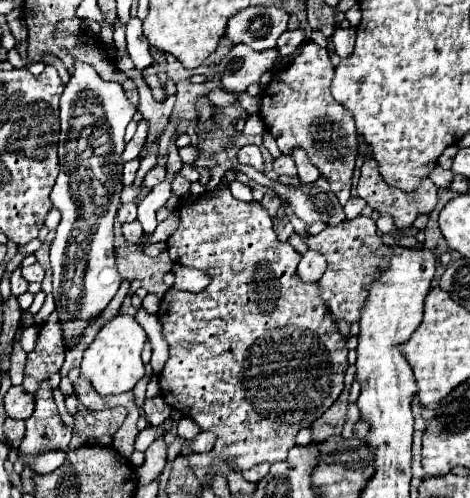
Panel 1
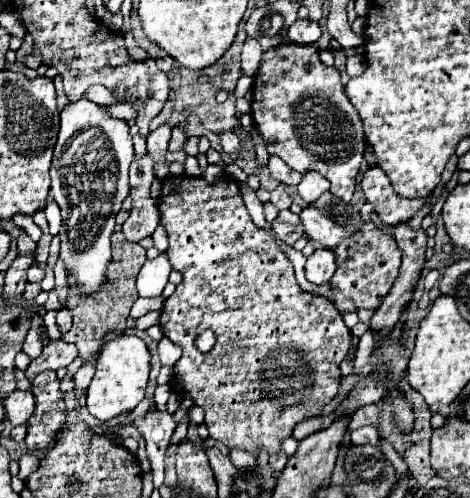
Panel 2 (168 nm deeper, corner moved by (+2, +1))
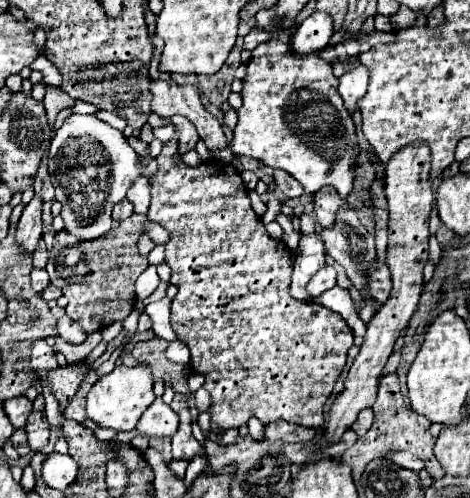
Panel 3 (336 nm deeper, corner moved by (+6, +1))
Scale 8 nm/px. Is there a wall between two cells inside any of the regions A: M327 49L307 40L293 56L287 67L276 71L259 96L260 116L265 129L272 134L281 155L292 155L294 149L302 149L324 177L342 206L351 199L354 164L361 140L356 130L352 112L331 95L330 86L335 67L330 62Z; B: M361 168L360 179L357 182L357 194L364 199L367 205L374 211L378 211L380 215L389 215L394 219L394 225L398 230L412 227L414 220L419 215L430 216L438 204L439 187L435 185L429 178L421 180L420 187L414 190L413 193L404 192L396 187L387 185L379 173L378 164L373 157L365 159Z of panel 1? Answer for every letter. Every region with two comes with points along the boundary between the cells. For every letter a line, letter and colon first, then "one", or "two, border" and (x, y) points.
A: one
B: one

